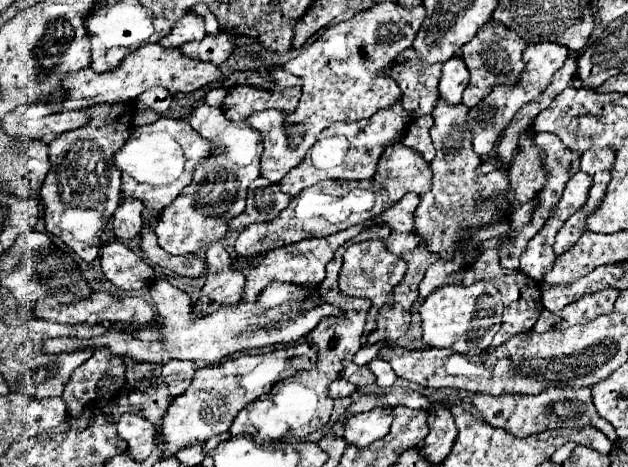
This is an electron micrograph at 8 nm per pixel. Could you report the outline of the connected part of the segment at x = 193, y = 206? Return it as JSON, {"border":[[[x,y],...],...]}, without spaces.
{"border":[[[198,105],[194,107],[190,113],[182,115],[180,119],[188,121],[188,125],[206,141],[212,143],[212,153],[202,159],[192,175],[192,183],[188,187],[184,187],[184,191],[168,205],[164,207],[164,211],[160,213],[158,225],[154,229],[156,237],[158,237],[158,245],[168,251],[170,255],[188,255],[188,253],[196,253],[204,247],[208,247],[210,243],[220,241],[226,231],[228,231],[228,221],[236,215],[240,215],[244,211],[244,203],[246,203],[246,191],[248,185],[260,177],[260,157],[262,157],[262,135],[252,129],[248,123],[240,121],[240,123],[232,123],[224,117],[222,109],[210,107],[210,105]]]}

